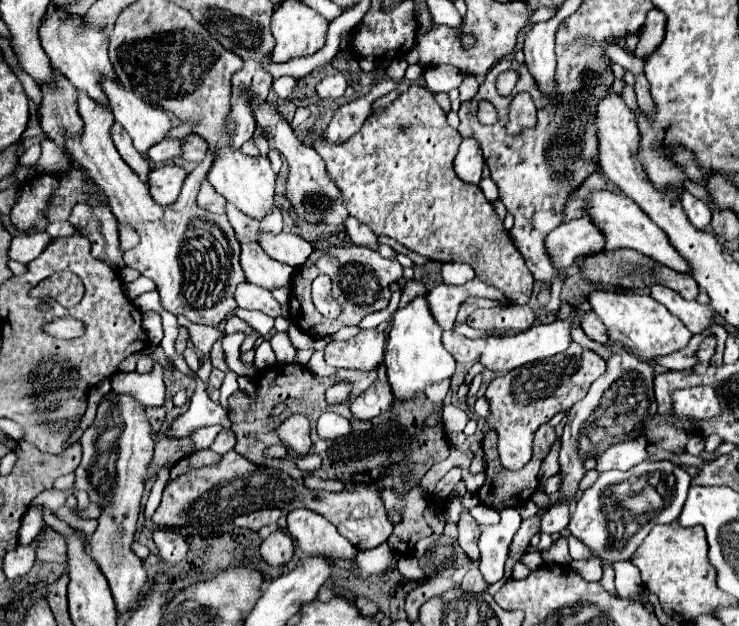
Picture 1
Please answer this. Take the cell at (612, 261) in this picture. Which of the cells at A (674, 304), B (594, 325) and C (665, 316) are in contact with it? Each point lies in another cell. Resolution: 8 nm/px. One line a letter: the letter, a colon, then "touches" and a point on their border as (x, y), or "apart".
A: touches (673, 290)
B: apart
C: touches (620, 288)

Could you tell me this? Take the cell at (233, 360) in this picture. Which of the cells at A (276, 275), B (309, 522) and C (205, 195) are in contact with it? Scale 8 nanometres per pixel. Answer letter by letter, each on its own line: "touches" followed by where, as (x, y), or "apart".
A: apart
B: apart
C: apart

